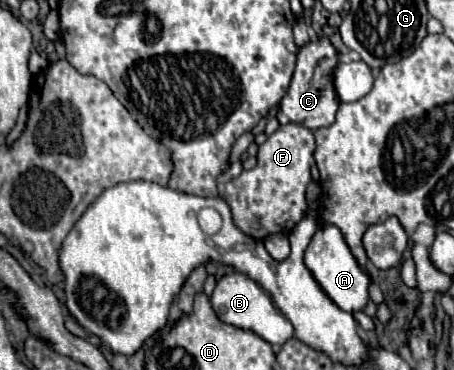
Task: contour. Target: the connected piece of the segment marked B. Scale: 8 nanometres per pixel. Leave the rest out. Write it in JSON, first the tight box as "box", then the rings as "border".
{"box":[210,272,294,346],"border":[[[232,272],[232,274],[222,276],[214,288],[210,302],[222,322],[244,328],[244,330],[252,330],[254,334],[258,334],[270,344],[282,346],[294,336],[294,326],[290,324],[290,320],[284,314],[280,314],[280,310],[272,304],[270,296],[242,272]]]}

